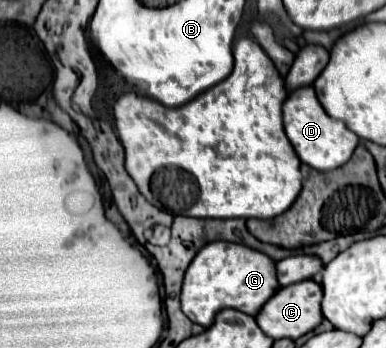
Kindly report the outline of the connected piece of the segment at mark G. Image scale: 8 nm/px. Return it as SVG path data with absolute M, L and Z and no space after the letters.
M217 241L205 245L191 261L183 281L181 309L193 323L209 327L215 315L227 307L239 309L247 315L257 315L277 289L277 271L271 257L239 243Z

